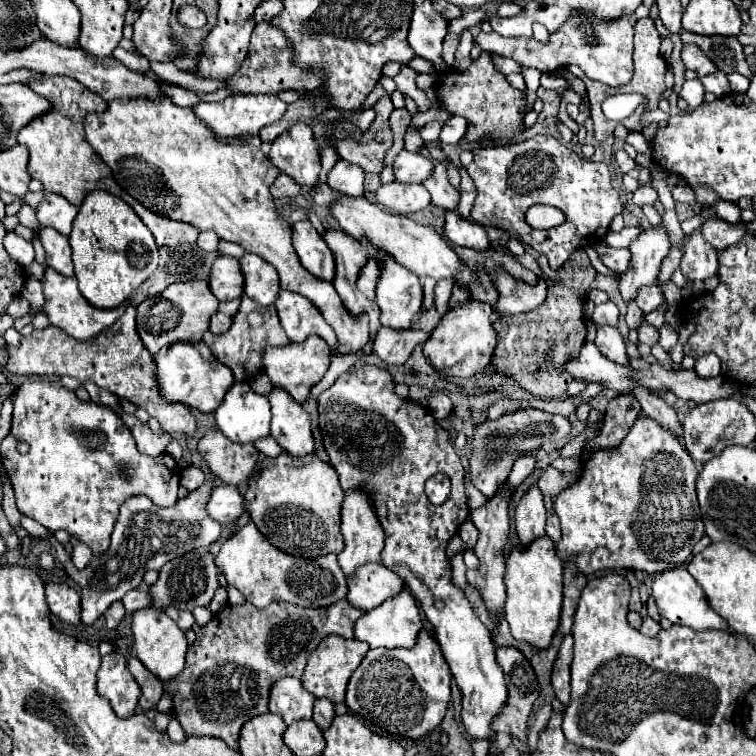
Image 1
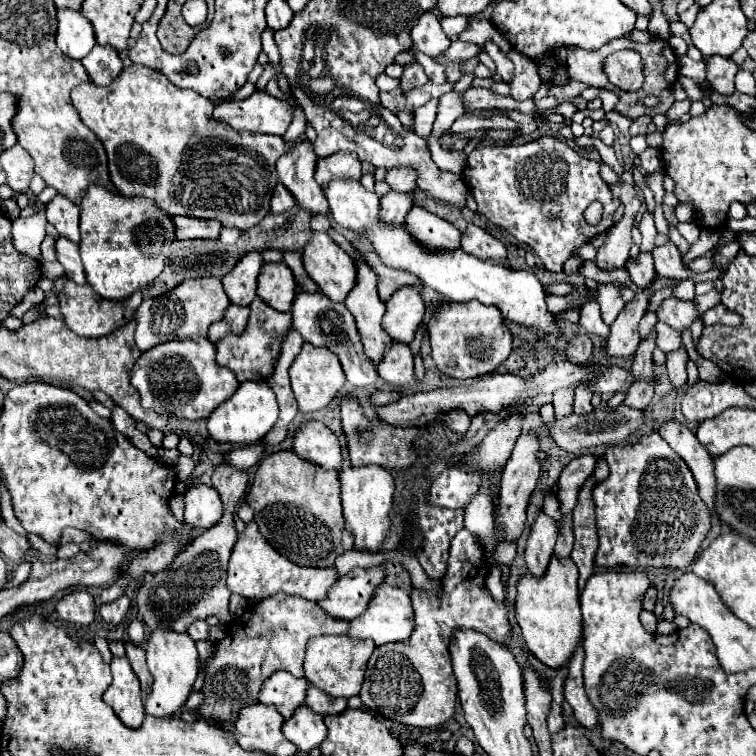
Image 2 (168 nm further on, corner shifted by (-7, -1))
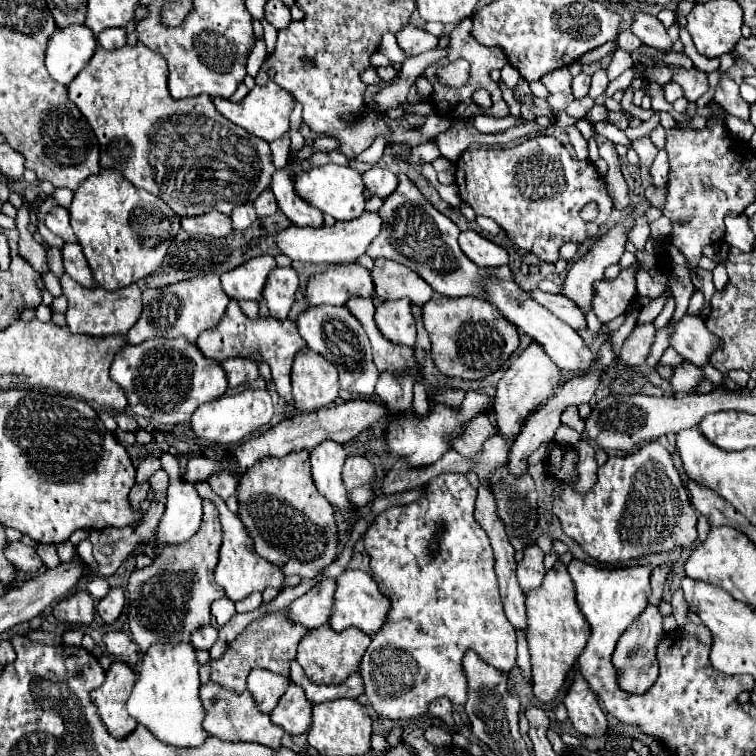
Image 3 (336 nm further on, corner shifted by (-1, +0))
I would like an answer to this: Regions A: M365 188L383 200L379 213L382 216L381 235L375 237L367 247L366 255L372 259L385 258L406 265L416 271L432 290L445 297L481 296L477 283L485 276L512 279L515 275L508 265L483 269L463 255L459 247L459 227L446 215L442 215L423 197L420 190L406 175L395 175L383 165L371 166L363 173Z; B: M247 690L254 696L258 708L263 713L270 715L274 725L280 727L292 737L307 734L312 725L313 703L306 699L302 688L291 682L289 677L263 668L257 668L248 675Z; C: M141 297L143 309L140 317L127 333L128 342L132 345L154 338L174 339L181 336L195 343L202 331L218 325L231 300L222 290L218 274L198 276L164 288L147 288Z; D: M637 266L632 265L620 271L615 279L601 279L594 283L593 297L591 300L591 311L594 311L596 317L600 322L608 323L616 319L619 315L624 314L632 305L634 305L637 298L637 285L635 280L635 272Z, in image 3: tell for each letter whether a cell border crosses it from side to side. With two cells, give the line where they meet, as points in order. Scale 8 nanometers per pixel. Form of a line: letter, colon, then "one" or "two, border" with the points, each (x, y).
A: two, border (398, 176), (397, 187), (383, 200)
B: two, border (290, 681), (277, 705), (268, 713)
C: one
D: one

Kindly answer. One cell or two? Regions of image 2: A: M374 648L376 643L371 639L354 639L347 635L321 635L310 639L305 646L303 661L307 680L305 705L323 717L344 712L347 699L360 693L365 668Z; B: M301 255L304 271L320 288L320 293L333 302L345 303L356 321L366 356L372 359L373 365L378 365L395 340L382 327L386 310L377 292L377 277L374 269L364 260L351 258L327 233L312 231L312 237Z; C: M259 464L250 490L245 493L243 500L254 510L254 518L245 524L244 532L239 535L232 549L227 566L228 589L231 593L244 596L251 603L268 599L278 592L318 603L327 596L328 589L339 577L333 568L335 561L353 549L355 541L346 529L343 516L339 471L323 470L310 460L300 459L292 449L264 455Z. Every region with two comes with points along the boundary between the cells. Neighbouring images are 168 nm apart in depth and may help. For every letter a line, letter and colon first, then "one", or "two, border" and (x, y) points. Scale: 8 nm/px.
A: two, border (307, 681), (329, 695), (346, 699)
B: two, border (355, 260), (356, 279), (345, 296), (345, 302)
C: two, border (253, 520), (259, 533), (289, 561), (303, 566), (332, 567)

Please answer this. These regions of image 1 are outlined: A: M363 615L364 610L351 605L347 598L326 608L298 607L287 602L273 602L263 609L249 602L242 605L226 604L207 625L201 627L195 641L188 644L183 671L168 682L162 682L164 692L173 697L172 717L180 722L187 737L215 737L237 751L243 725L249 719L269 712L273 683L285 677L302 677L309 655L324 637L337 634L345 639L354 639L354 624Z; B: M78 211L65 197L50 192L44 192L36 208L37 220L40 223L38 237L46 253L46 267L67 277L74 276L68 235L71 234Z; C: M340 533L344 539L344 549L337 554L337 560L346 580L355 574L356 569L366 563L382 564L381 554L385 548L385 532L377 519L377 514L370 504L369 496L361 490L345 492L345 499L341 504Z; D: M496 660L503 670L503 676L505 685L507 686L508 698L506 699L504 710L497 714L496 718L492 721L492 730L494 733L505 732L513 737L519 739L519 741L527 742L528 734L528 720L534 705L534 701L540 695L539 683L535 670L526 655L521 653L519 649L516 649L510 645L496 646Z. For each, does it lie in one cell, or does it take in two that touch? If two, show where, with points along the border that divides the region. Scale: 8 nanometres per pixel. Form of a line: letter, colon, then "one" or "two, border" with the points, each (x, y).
A: one
B: two, border (40, 226), (52, 226), (67, 236)
C: one
D: one

